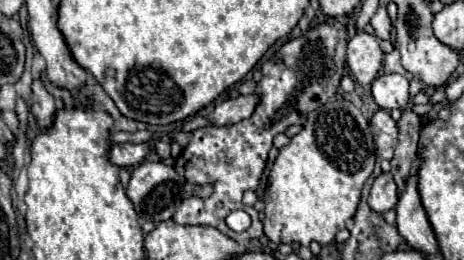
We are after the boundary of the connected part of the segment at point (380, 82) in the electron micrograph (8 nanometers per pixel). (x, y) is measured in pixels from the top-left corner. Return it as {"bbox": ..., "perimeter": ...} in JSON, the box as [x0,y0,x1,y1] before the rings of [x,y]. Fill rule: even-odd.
{"bbox":[372,73,410,111],"perimeter":[[[400,73],[380,75],[372,83],[372,97],[382,109],[388,109],[388,111],[396,107],[406,107],[410,101],[408,79]]]}

